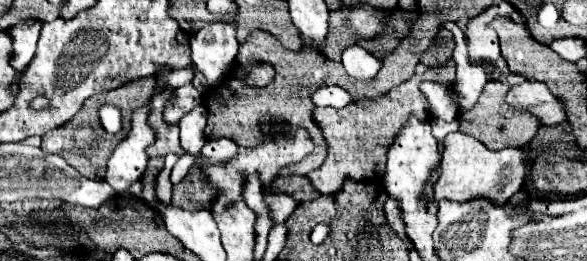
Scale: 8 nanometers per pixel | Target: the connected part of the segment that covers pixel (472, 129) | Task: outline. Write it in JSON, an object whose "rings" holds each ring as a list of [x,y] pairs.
{"rings":[[[487,82],[475,108],[469,112],[461,112],[461,116],[457,118],[461,124],[459,130],[477,138],[489,150],[503,150],[507,146],[525,146],[527,142],[531,142],[541,126],[541,120],[537,120],[537,116],[533,116],[531,112],[525,112],[525,110],[505,104],[505,96],[507,96],[509,88],[511,88],[509,84]]]}

